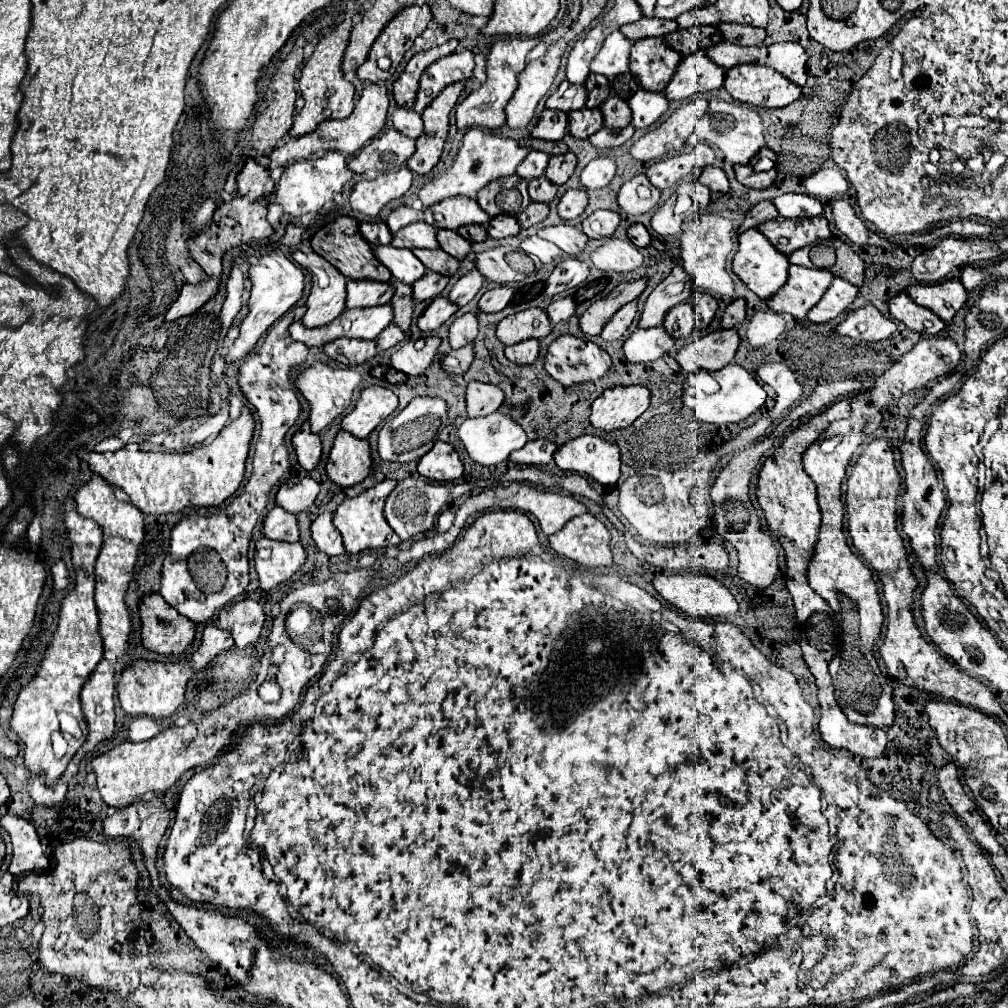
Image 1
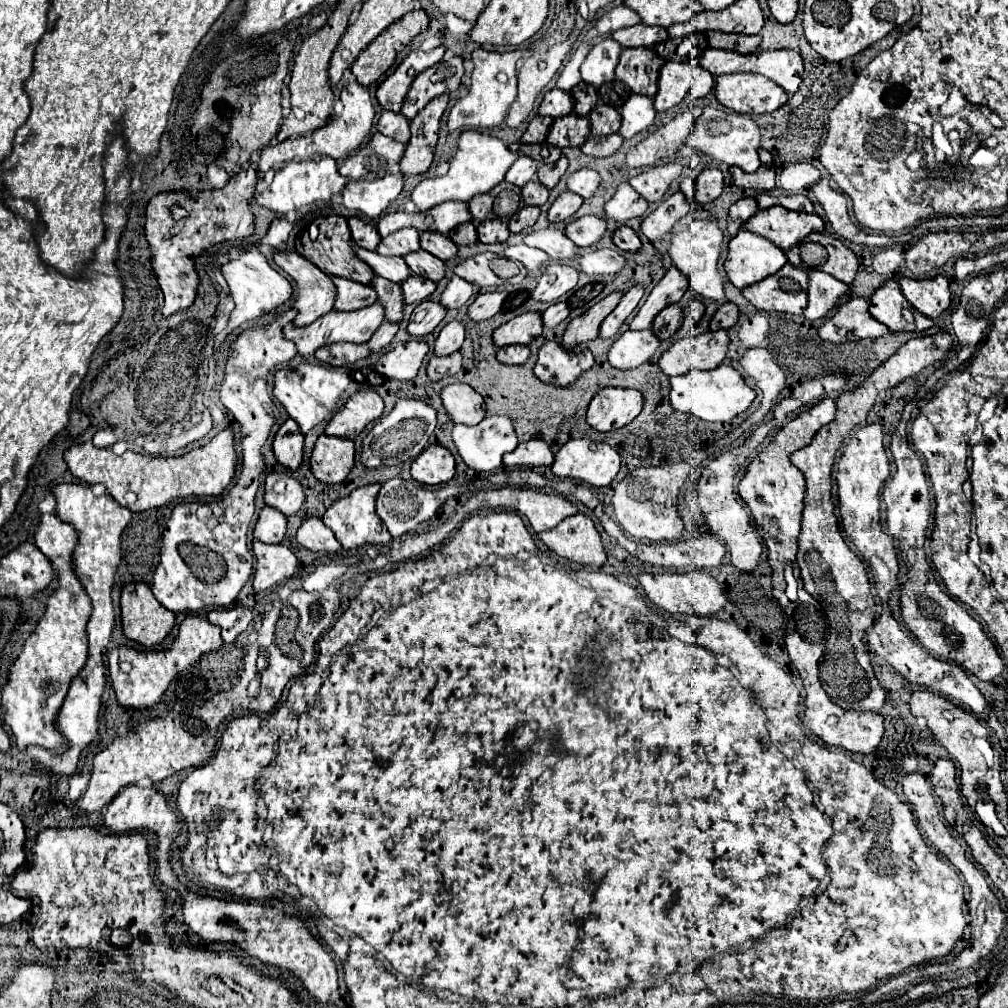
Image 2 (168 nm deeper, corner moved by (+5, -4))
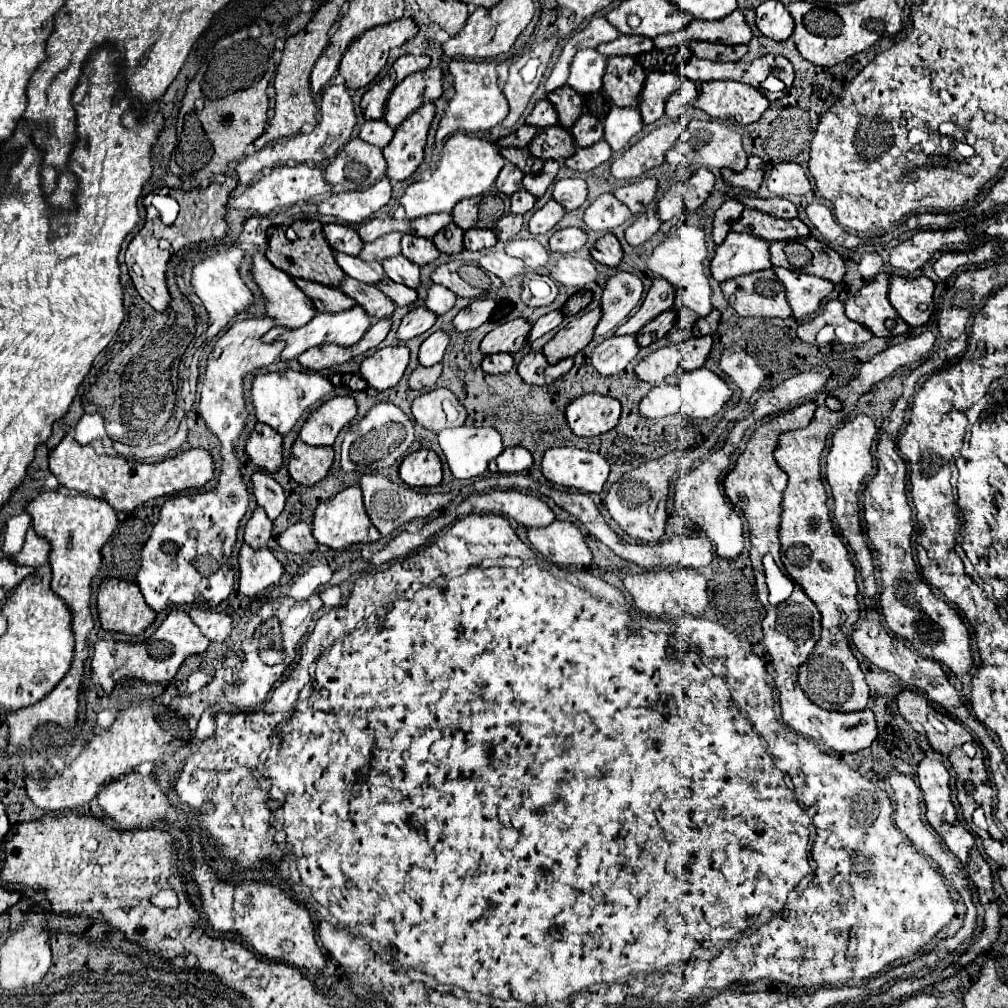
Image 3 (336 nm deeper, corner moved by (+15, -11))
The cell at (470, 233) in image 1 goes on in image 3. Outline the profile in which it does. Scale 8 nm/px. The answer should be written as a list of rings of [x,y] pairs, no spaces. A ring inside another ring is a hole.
[[[450,223],[444,231],[440,231],[438,235],[434,235],[434,245],[442,251],[442,253],[448,253],[448,255],[458,255],[462,249],[464,249],[464,231]]]

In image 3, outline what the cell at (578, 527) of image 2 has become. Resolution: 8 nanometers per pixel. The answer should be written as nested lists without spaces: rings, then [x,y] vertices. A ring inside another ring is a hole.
[[[554,521],[542,529],[528,531],[530,543],[556,565],[592,565],[592,553],[580,529],[568,521]]]

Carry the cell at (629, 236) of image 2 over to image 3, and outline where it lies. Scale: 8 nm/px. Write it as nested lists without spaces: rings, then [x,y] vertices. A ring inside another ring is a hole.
[[[604,235],[596,241],[594,249],[590,251],[592,257],[602,263],[602,265],[610,265],[610,267],[616,267],[620,261],[622,261],[622,247],[620,247],[620,241],[614,237],[614,235]]]

